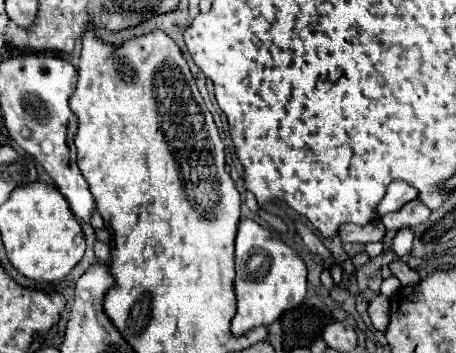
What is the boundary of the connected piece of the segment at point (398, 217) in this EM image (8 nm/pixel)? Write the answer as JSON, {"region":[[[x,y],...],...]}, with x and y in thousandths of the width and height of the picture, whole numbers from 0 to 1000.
{"region":[[[901,567],[879,595],[844,606],[836,618],[836,629],[844,635],[844,652],[875,652],[888,640],[901,646],[901,640],[928,635],[941,618],[941,606],[945,606],[945,595],[932,578],[923,578],[919,567]]]}

